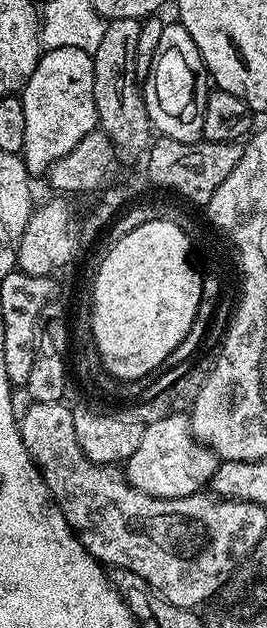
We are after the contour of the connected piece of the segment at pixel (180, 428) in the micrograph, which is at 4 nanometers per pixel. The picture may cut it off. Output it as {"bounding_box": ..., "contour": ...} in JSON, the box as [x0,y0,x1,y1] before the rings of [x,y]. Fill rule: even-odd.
{"bounding_box":[123,412,218,498],"contour":[[[178,412],[146,425],[139,449],[124,463],[123,473],[136,490],[147,496],[186,498],[202,493],[212,483],[218,461],[217,455],[194,436],[188,417]]]}

